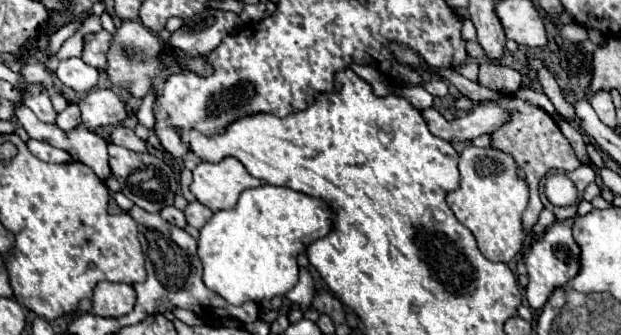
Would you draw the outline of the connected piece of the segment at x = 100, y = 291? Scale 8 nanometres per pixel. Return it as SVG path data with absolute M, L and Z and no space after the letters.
M98 282L92 298L92 310L98 316L118 318L132 312L136 304L136 290L130 284L114 284L114 282Z

